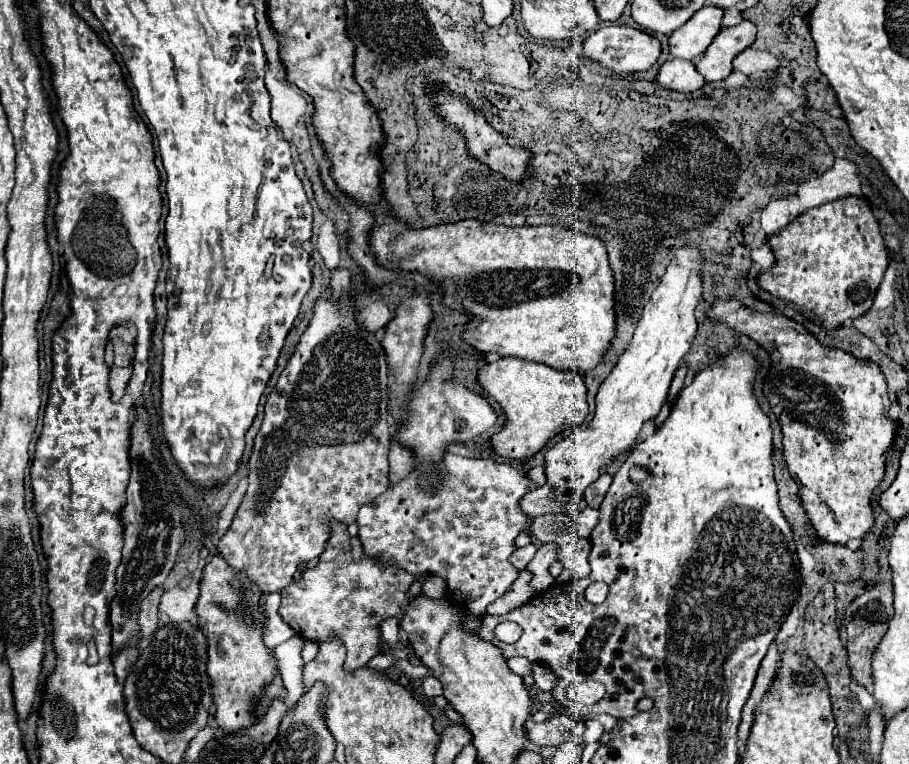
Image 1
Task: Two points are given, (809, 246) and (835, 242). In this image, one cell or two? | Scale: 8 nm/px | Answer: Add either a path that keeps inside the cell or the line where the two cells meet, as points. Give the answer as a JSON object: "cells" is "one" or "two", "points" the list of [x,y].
{"cells":"one","points":[[816,241],[827,241]]}

